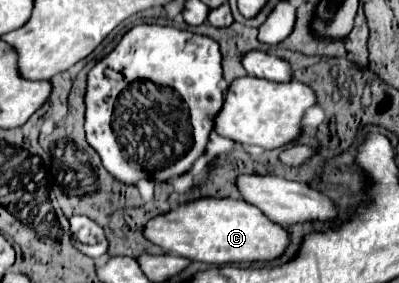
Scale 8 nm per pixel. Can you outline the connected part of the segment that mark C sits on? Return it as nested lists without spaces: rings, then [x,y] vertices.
[[[197,198],[151,218],[143,230],[145,238],[167,254],[185,256],[205,264],[267,262],[283,254],[289,236],[287,230],[271,222],[259,208],[235,198]]]

